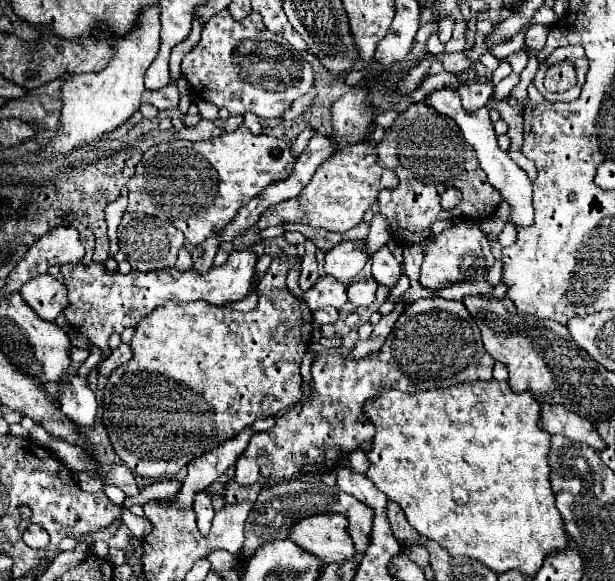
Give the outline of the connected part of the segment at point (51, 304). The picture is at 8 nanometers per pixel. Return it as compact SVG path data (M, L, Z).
M40 274L20 288L22 298L44 320L56 320L56 316L68 306L66 286L50 274Z

